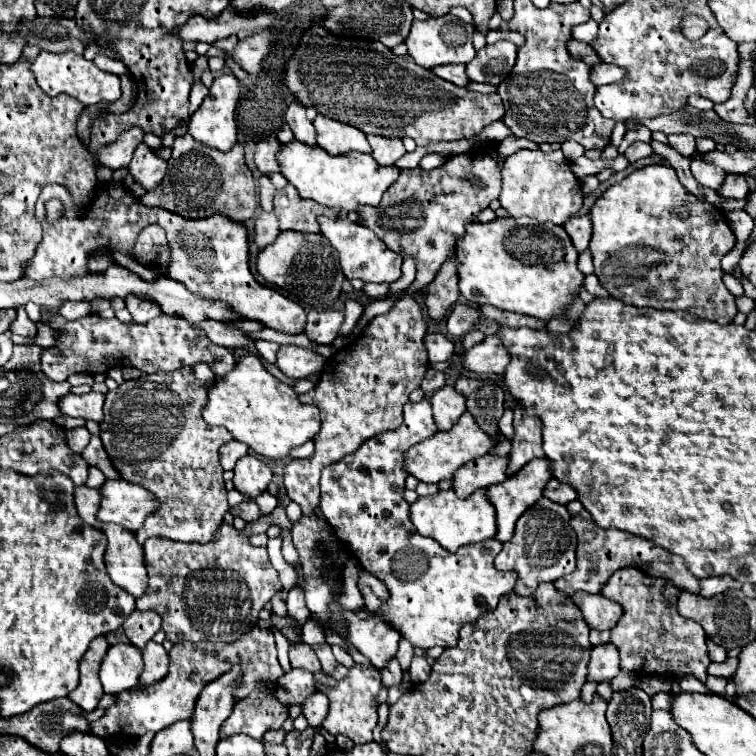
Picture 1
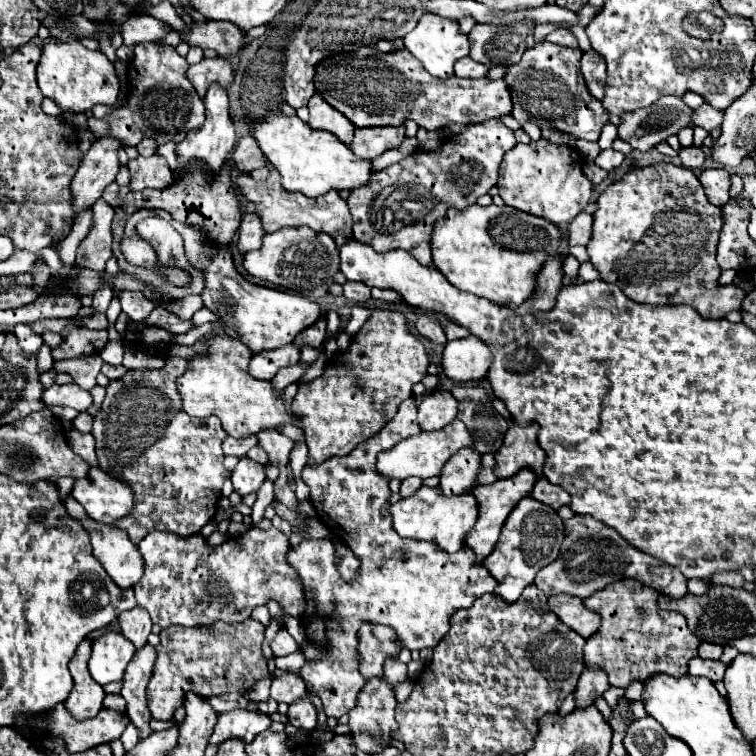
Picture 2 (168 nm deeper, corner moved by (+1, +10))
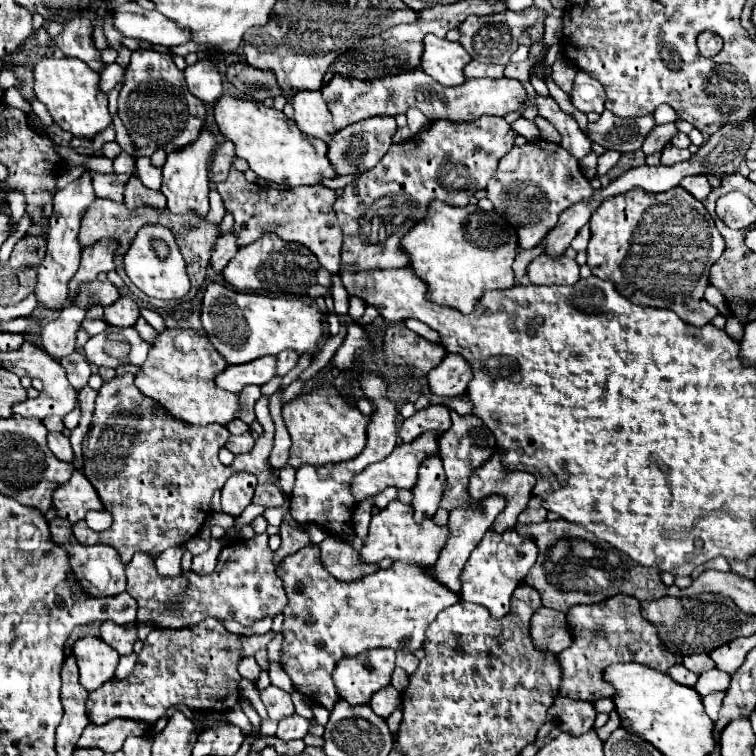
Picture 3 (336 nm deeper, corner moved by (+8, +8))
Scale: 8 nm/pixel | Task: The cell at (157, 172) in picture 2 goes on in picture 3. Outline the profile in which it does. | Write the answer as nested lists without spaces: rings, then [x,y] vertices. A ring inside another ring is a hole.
[[[133,176],[125,186],[125,204],[129,210],[137,210],[141,204],[147,204],[151,208],[165,208],[165,196],[161,192],[145,188],[143,182]]]

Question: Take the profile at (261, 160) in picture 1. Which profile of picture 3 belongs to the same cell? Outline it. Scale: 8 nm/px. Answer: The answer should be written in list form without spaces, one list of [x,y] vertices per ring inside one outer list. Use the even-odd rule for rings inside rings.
[[[227,140],[223,144],[219,144],[213,152],[211,158],[211,168],[209,168],[209,180],[211,182],[223,182],[231,170],[231,164],[235,160],[235,152],[233,152],[233,144]]]

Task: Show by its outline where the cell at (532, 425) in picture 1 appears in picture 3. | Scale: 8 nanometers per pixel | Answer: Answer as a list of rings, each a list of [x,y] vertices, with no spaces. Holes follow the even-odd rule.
[[[491,456],[491,460],[487,460],[479,470],[475,470],[475,474],[471,476],[471,482],[467,486],[467,492],[469,492],[469,506],[471,508],[477,508],[483,498],[491,496],[491,494],[499,494],[505,498],[505,508],[503,512],[495,518],[495,524],[493,524],[493,532],[507,532],[511,528],[515,528],[517,524],[517,516],[519,512],[523,512],[523,508],[527,506],[527,500],[531,498],[531,490],[535,486],[535,476],[529,474],[529,472],[505,472],[503,464],[501,464],[501,456]]]

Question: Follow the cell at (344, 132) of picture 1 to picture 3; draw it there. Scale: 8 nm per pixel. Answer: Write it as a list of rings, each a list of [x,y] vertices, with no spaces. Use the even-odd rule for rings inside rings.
[[[319,90],[297,92],[291,102],[295,108],[293,122],[297,124],[297,128],[303,134],[329,142],[331,136],[335,134],[335,128],[331,126],[331,114],[325,106],[325,100],[321,98],[321,92]]]

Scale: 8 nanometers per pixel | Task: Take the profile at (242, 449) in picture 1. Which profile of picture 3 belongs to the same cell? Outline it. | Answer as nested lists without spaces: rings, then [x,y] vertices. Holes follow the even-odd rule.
[[[245,432],[245,434],[241,434],[241,436],[231,436],[229,442],[225,444],[225,448],[231,450],[233,454],[245,454],[245,452],[251,452],[253,444],[255,444],[253,436],[251,436],[249,432]]]

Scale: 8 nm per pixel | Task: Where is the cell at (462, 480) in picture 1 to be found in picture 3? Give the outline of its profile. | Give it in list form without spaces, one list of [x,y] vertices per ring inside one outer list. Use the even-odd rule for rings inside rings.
[[[439,454],[427,456],[427,460],[423,460],[423,464],[419,466],[419,480],[413,488],[411,508],[413,508],[415,520],[433,518],[435,510],[439,508],[445,484],[447,484],[447,478],[445,478]]]

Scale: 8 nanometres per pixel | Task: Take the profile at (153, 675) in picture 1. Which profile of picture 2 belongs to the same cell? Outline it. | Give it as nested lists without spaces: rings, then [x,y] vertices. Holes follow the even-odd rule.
[[[146,644],[142,650],[136,652],[134,660],[126,668],[124,680],[122,680],[122,696],[126,700],[126,716],[132,724],[138,726],[140,738],[146,738],[152,730],[148,728],[150,722],[150,710],[146,702],[146,684],[152,676],[156,662],[156,648],[152,644]]]

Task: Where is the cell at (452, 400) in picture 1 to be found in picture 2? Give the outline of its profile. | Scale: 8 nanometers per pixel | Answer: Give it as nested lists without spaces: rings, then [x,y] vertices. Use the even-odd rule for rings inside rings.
[[[436,390],[420,398],[418,404],[418,422],[422,430],[442,430],[442,426],[450,424],[458,414],[458,400],[452,398],[450,392]]]

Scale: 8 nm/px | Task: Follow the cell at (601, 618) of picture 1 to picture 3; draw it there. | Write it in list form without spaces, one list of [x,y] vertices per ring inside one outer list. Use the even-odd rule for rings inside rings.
[[[539,608],[531,618],[531,642],[539,652],[559,654],[571,644],[571,632],[567,626],[567,616],[551,608]]]

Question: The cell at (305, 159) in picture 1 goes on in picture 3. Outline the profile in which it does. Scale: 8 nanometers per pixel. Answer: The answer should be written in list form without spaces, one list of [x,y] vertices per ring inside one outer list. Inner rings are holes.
[[[221,96],[215,102],[215,122],[219,132],[235,144],[235,156],[243,158],[259,178],[295,188],[303,184],[319,184],[323,178],[335,176],[333,166],[327,160],[327,144],[299,132],[293,120],[271,106]]]

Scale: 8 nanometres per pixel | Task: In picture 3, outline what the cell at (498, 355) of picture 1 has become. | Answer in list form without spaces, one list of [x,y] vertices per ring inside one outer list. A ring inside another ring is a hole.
[[[447,354],[443,362],[429,372],[427,384],[431,394],[453,398],[453,396],[465,394],[471,378],[473,378],[473,372],[469,362],[463,356]]]

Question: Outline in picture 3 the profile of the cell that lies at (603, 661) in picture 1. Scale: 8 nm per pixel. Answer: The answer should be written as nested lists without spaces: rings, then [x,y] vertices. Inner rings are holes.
[[[557,698],[553,706],[547,712],[545,724],[537,732],[535,746],[537,750],[549,744],[553,738],[557,738],[561,732],[581,736],[583,732],[589,732],[595,722],[595,708],[591,702],[583,700],[569,700],[569,698]]]

